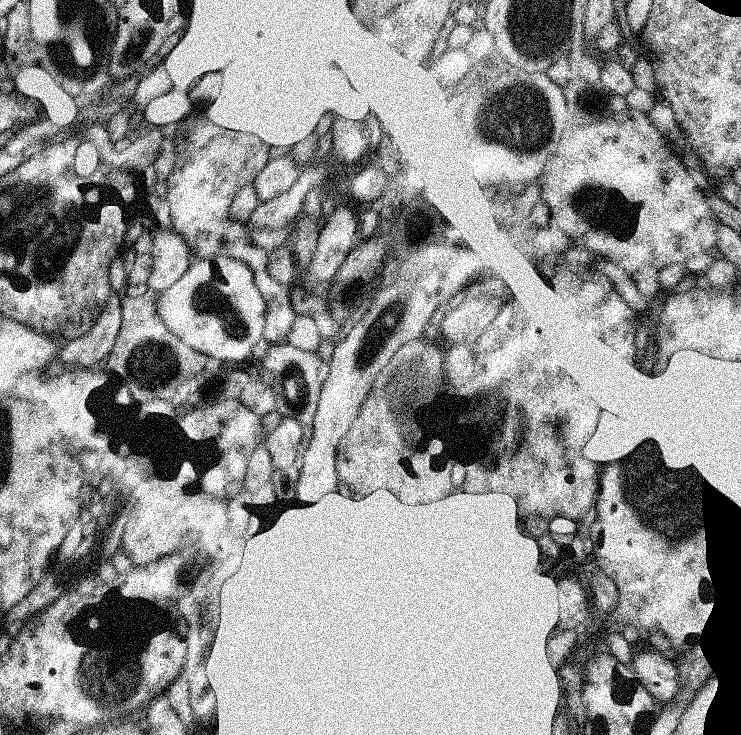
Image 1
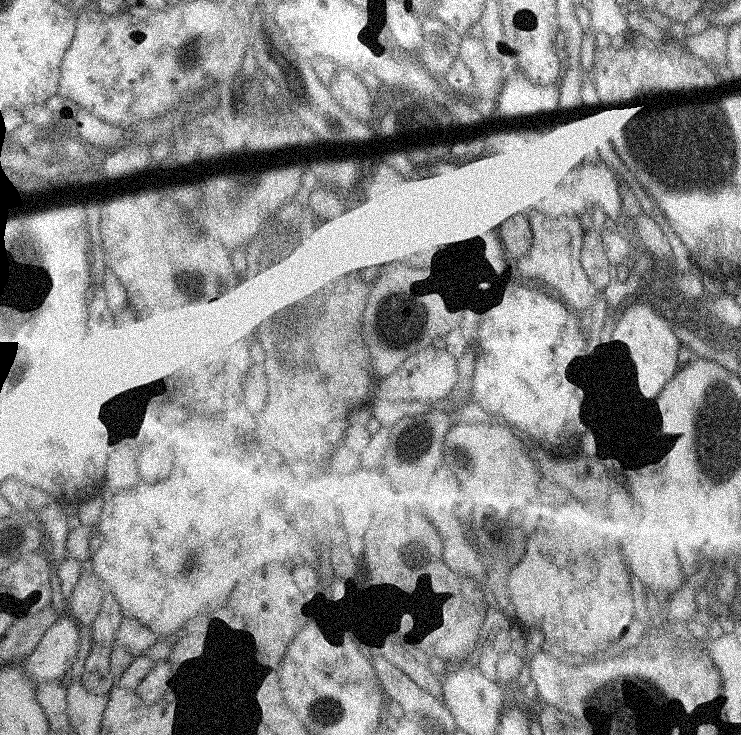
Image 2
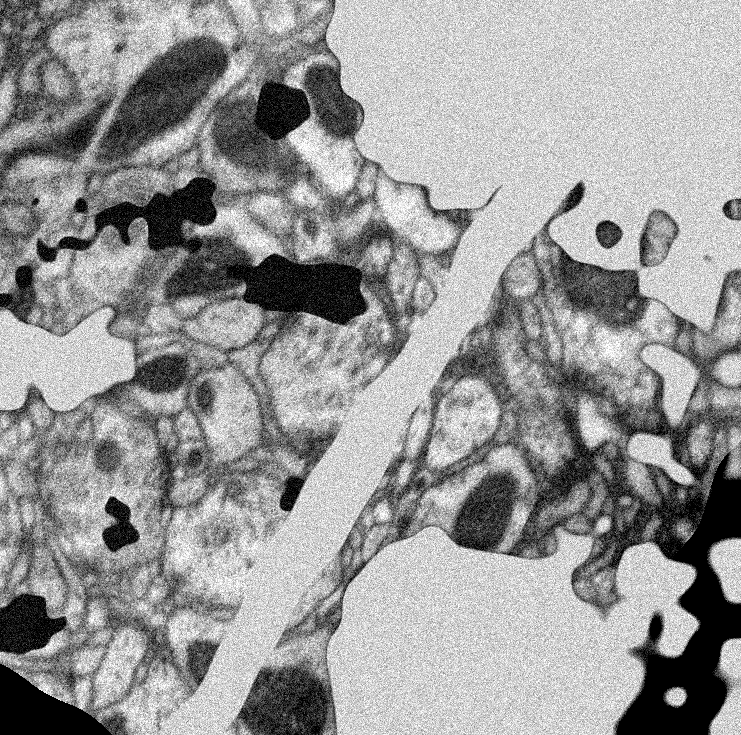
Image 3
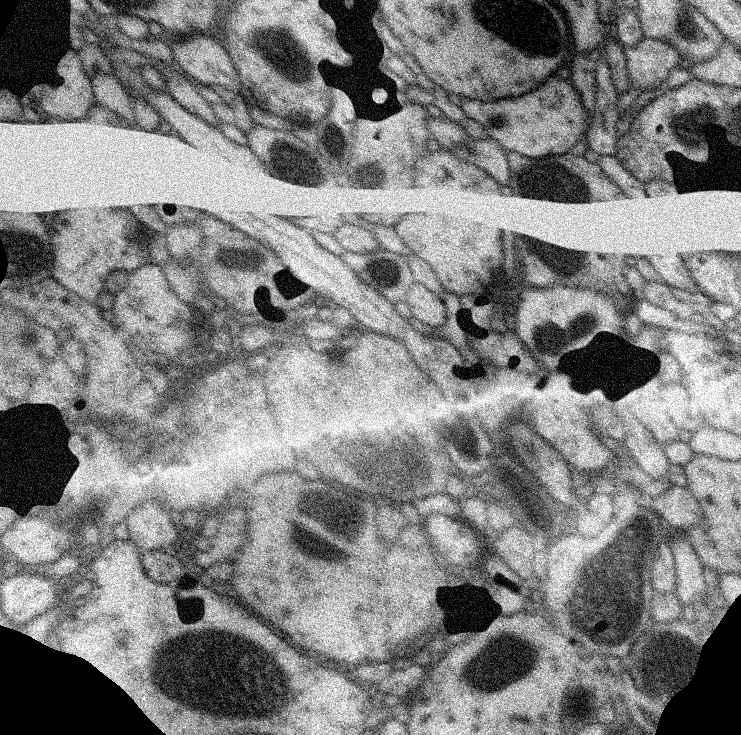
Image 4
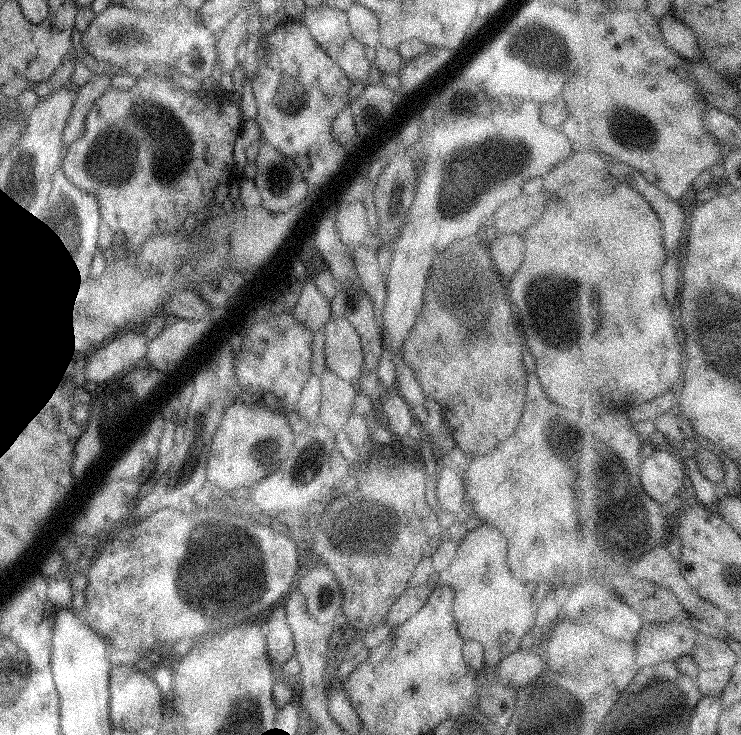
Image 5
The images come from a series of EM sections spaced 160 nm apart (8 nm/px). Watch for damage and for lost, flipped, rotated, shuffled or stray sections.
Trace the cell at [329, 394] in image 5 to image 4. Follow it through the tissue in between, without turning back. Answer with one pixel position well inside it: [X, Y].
[352, 235]

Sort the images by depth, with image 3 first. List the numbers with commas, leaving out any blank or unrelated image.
3, 2, 4, 1, 5

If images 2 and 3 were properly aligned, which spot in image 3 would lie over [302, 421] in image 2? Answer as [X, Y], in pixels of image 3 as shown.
[89, 295]

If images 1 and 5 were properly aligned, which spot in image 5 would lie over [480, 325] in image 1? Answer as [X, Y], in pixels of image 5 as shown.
[535, 216]

